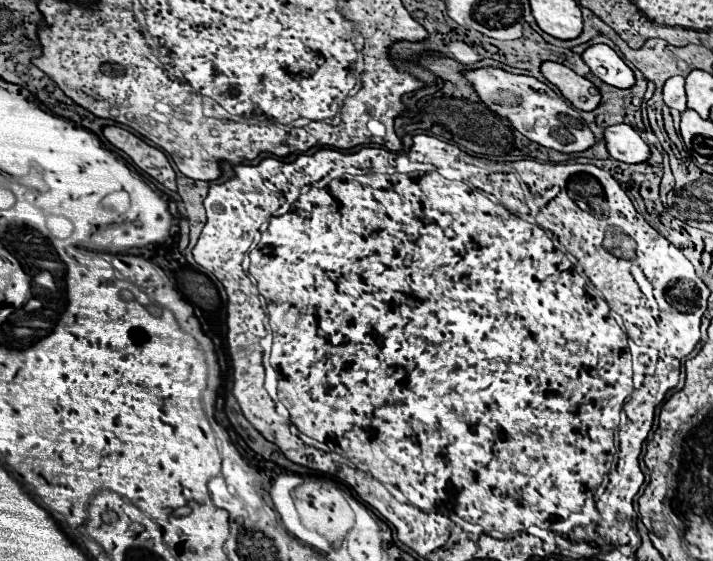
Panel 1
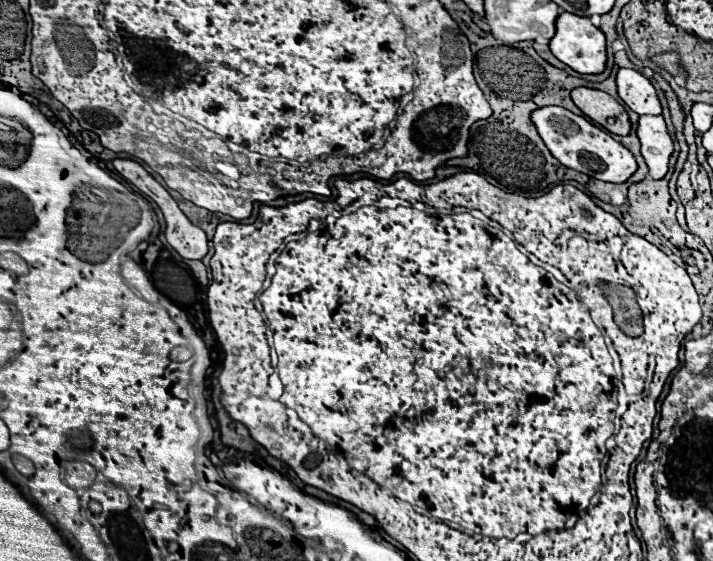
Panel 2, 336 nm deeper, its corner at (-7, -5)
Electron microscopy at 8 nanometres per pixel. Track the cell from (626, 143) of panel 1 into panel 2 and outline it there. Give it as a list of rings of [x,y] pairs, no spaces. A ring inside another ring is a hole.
[[[641,115],[637,125],[637,137],[641,141],[641,155],[649,167],[651,179],[663,179],[673,153],[673,141],[667,133],[661,115]]]

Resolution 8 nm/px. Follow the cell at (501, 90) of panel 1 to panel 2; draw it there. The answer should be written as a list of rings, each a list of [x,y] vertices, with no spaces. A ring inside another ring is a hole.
[[[557,105],[539,107],[531,111],[531,121],[537,127],[539,137],[543,139],[551,155],[569,169],[577,169],[581,173],[587,173],[589,177],[611,181],[611,183],[627,181],[637,169],[637,163],[629,149],[625,149],[615,139],[609,139],[607,131],[595,127],[591,121],[587,121],[581,115],[575,115],[565,107],[557,107]]]

